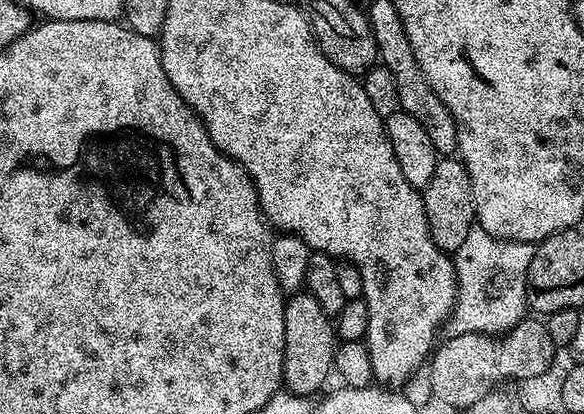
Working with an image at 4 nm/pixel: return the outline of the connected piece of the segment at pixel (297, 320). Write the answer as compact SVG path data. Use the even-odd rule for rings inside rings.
M298 291L288 296L288 299L284 302L285 313L285 357L283 358L283 382L286 390L290 391L291 394L294 395L305 395L308 397L314 396L314 392L319 390L323 383L326 381L328 375L332 374L334 368L334 353L337 346L337 331L332 321L332 318L325 313L323 309L321 309L320 303L317 301L315 297L308 294L306 291Z

